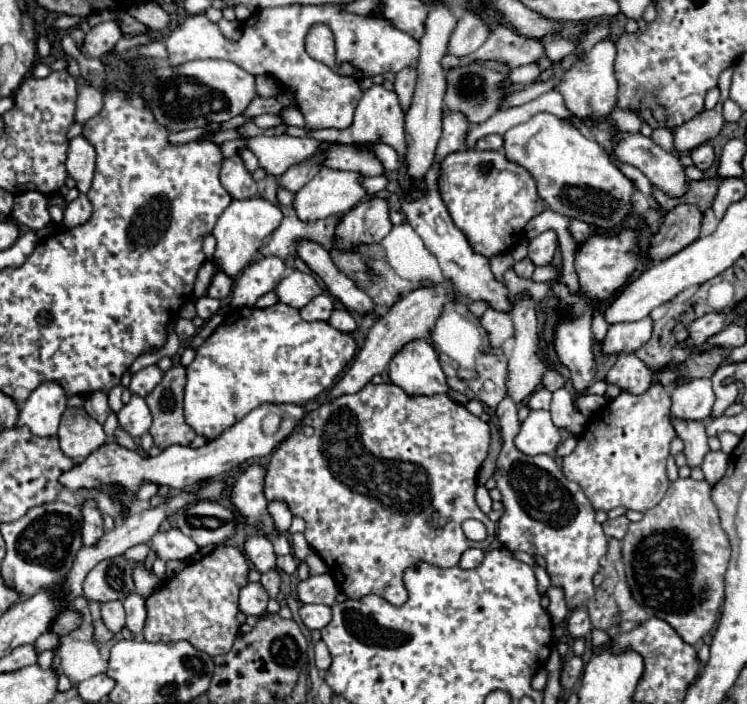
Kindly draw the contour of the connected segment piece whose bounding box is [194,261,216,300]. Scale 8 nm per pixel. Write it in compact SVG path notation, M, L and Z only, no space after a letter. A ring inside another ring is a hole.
M205 261L197 273L195 286L194 286L194 297L195 300L198 297L206 294L207 288L211 283L211 280L216 271L215 265L210 261Z

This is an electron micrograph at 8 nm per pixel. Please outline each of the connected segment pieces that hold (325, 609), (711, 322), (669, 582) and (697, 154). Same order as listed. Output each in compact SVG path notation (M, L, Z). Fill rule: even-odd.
M302 605L300 617L308 629L322 629L330 623L332 611L328 605Z
M708 313L700 319L696 319L692 325L690 325L690 339L688 343L684 345L702 345L708 337L720 333L726 325L726 315L724 313Z
M692 477L676 479L670 483L664 499L656 507L646 511L638 523L630 523L628 533L622 539L622 557L626 563L626 579L632 589L632 597L650 617L670 623L690 645L702 639L718 619L718 611L724 601L724 573L730 561L730 541L720 527L718 509L710 497L710 491L712 485L708 485L708 481L694 481Z
M704 143L704 145L696 147L696 149L692 149L690 157L694 161L694 167L698 167L700 171L706 171L714 163L714 149L712 149L712 145Z

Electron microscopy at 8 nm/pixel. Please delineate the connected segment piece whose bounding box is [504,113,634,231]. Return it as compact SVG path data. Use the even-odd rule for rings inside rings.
M536 113L526 123L508 129L504 133L504 155L508 157L508 161L518 163L524 169L528 169L528 173L532 173L532 177L536 179L538 195L556 213L562 213L572 219L582 219L590 223L594 229L602 231L618 227L622 219L630 215L630 197L634 191L634 183L620 173L620 169L610 161L608 153L596 141L586 139L576 127L552 113Z

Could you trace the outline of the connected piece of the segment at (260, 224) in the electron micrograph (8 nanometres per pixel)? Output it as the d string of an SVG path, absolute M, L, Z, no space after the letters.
M252 197L252 199L244 199L244 201L234 199L228 205L228 209L218 217L218 223L214 227L214 237L218 243L214 259L216 259L218 267L226 275L236 277L252 261L252 255L262 245L264 237L268 237L280 225L280 221L282 221L280 207L270 203L264 197Z

